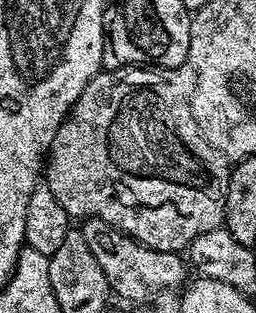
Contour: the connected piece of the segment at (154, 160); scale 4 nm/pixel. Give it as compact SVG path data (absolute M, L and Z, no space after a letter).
M189 66L103 69L86 85L60 124L44 162L44 185L71 219L99 218L162 254L182 252L196 236L223 225L231 163L200 132L192 116L196 72Z

